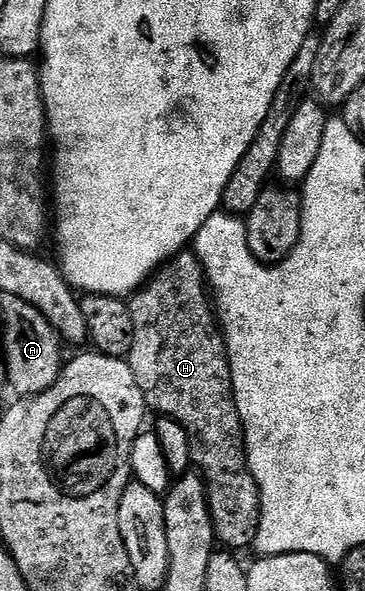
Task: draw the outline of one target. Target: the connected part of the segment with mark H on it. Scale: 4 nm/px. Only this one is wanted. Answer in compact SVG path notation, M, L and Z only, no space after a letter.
M183 250L174 259L166 261L143 287L129 297L128 303L134 331L128 363L132 374L136 374L136 386L140 386L144 394L146 407L153 411L155 408L158 416L166 416L184 426L192 446L192 465L206 481L215 541L226 550L249 549L256 534L263 531L264 505L260 502L256 478L252 478L252 470L248 466L244 426L234 401L226 340L222 337L206 269L192 250Z

